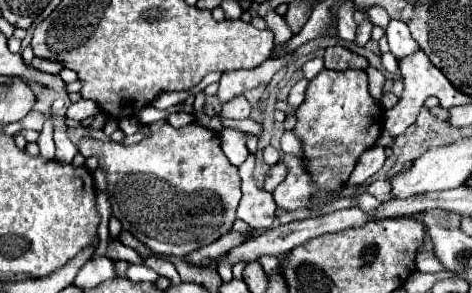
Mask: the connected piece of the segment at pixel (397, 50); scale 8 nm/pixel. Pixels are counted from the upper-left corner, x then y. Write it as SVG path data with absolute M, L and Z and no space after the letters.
M390 19L390 23L386 25L386 39L390 43L390 53L396 59L418 51L418 43L410 37L406 23L402 23L398 19Z

